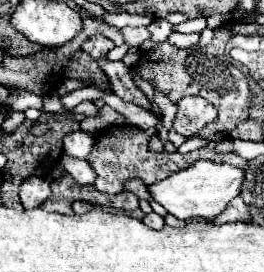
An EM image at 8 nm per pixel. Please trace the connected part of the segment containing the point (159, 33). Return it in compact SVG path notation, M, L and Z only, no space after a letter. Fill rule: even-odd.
M158 19L158 21L154 21L152 25L148 25L148 29L150 29L150 39L144 41L144 43L138 47L140 53L146 53L146 51L158 47L160 43L164 43L164 41L168 39L168 35L172 33L172 23Z

